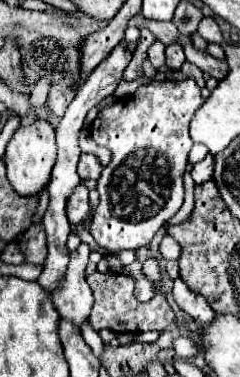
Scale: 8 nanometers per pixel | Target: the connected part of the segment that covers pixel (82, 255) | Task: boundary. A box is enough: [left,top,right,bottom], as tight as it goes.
[52,243,94,325]

